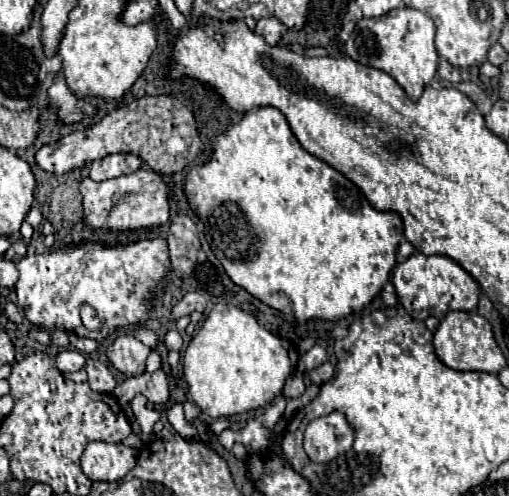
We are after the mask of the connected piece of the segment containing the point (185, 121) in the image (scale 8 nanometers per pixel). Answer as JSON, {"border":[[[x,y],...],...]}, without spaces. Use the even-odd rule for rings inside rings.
{"border":[[[145,95],[137,101],[123,105],[117,111],[109,113],[93,127],[89,127],[85,131],[75,131],[69,137],[63,137],[61,141],[57,141],[53,145],[41,147],[35,155],[35,161],[43,171],[63,175],[75,167],[85,165],[87,161],[103,159],[105,155],[111,155],[111,153],[135,153],[135,155],[143,157],[143,161],[149,169],[161,173],[161,175],[167,175],[167,173],[177,173],[183,167],[187,167],[199,155],[201,147],[203,145],[199,139],[197,123],[195,123],[195,117],[189,107],[185,107],[181,101],[177,101],[175,97],[169,97],[169,95],[159,95],[159,97]],[[171,137],[181,137],[185,141],[185,151],[181,151],[179,155],[169,155],[167,141]]]}

